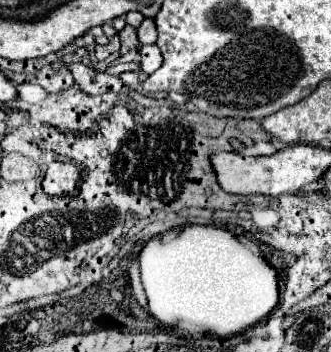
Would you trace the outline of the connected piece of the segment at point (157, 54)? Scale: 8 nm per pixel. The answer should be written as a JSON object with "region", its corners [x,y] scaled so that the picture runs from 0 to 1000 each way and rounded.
{"region":[[[426,128],[420,134],[420,156],[426,156],[420,190],[426,190],[432,207],[456,213],[474,190],[486,190],[492,162],[486,162],[486,145],[480,145],[474,128]]]}

